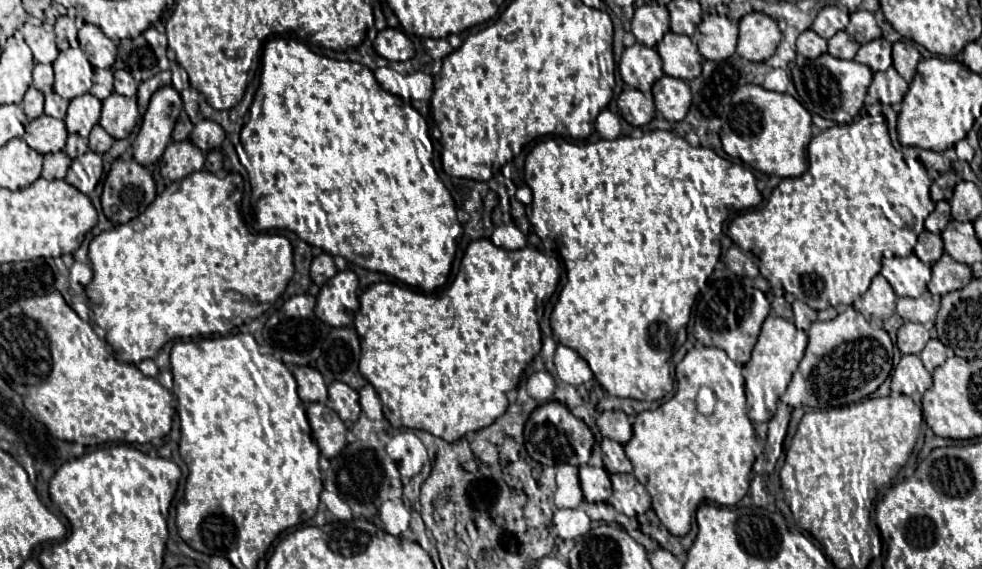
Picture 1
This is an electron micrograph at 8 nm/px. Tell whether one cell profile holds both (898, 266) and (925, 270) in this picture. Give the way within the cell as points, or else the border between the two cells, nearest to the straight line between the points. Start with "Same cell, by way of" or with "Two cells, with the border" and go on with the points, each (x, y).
Same cell, by way of (913, 273)

